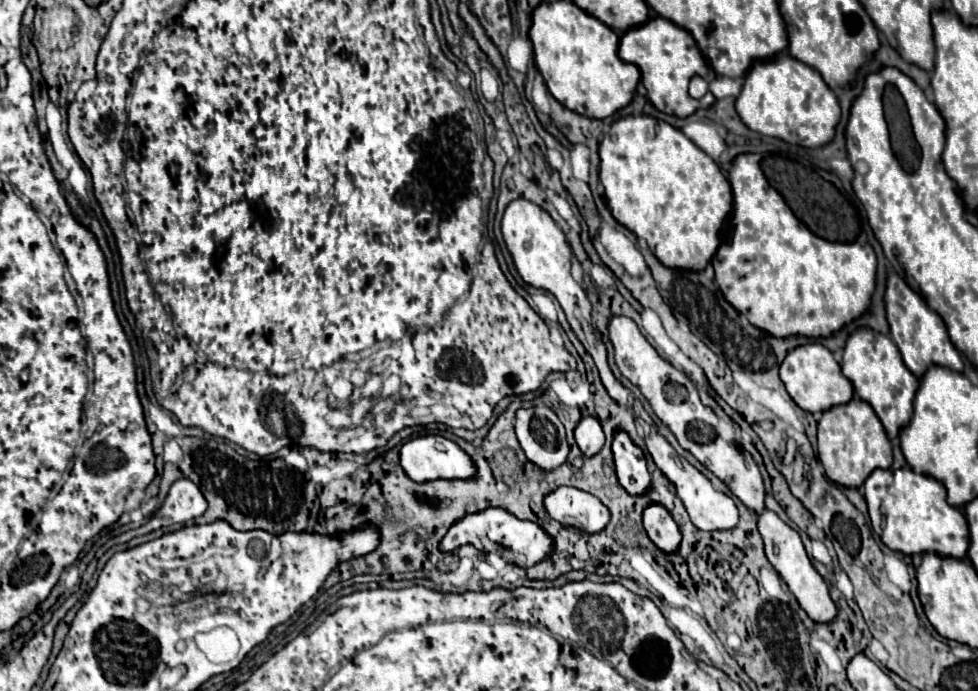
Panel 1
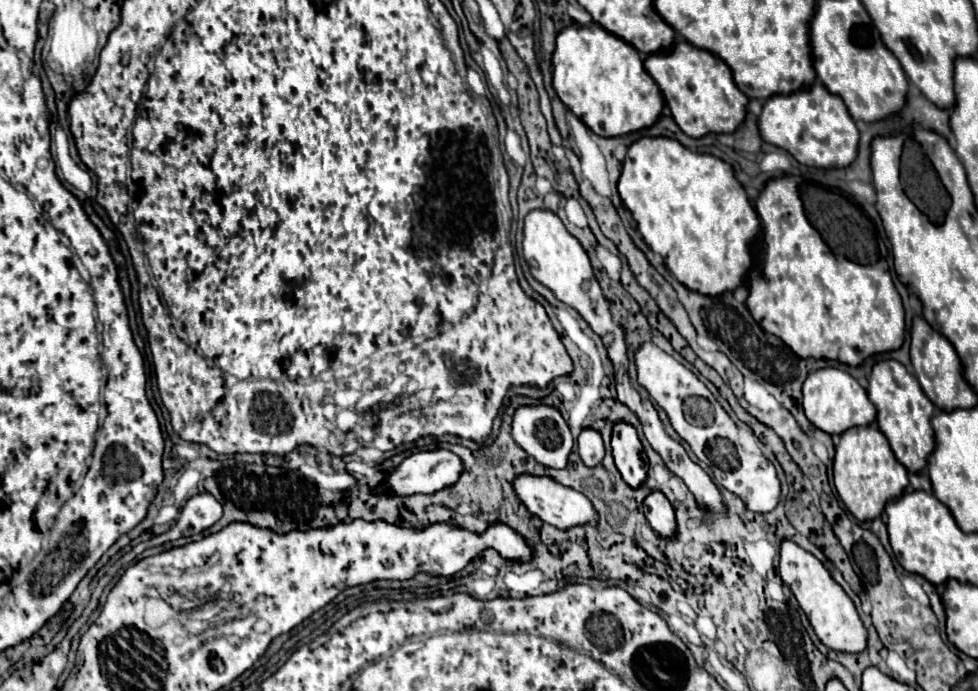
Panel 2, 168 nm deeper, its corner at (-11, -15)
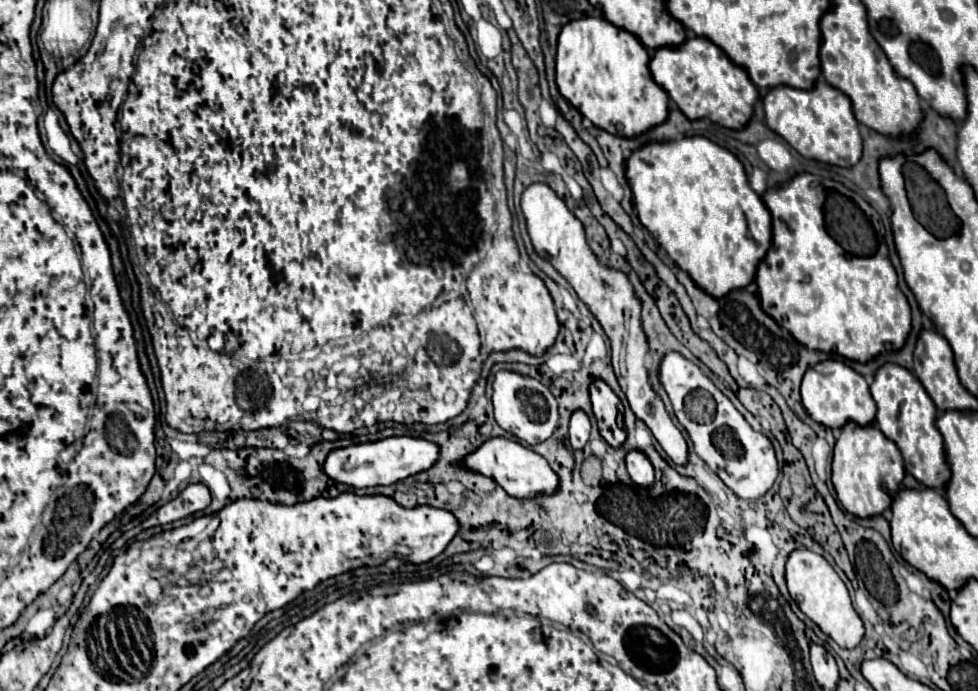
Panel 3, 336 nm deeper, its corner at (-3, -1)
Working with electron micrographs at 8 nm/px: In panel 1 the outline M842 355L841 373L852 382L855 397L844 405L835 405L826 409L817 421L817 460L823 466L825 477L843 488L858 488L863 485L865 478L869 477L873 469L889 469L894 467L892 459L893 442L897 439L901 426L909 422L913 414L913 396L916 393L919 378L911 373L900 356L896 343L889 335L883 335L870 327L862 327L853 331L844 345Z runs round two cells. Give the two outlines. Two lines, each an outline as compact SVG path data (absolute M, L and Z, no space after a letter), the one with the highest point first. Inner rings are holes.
M870 327L854 330L843 350L841 373L852 382L855 396L874 409L890 440L896 441L901 426L905 426L913 414L913 396L920 379L906 367L892 338Z
M855 396L844 405L826 409L817 421L817 460L823 466L825 477L843 488L858 488L863 485L873 469L894 467L893 441L890 440L878 415L867 401Z

